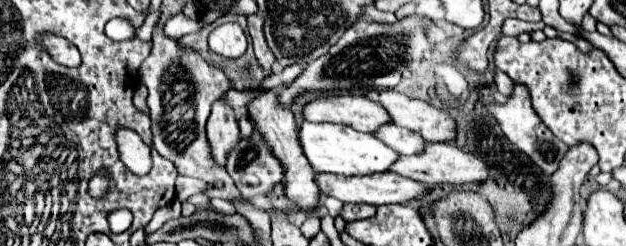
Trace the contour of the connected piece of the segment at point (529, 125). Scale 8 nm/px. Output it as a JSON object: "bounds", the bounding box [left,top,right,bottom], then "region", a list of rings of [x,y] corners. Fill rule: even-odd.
{"bounds":[489,85,567,177],"region":[[[515,85],[515,91],[513,91],[513,95],[509,97],[509,101],[507,101],[505,105],[491,105],[491,107],[489,107],[489,113],[499,121],[499,125],[501,125],[501,129],[503,129],[505,137],[507,137],[511,143],[515,143],[515,147],[517,147],[519,151],[523,151],[523,153],[541,169],[543,175],[549,177],[549,175],[557,169],[561,157],[565,155],[567,145],[565,145],[561,139],[553,137],[553,133],[551,133],[551,131],[543,125],[543,121],[537,117],[537,113],[535,113],[533,107],[531,107],[529,93],[527,93],[525,87]]]}

